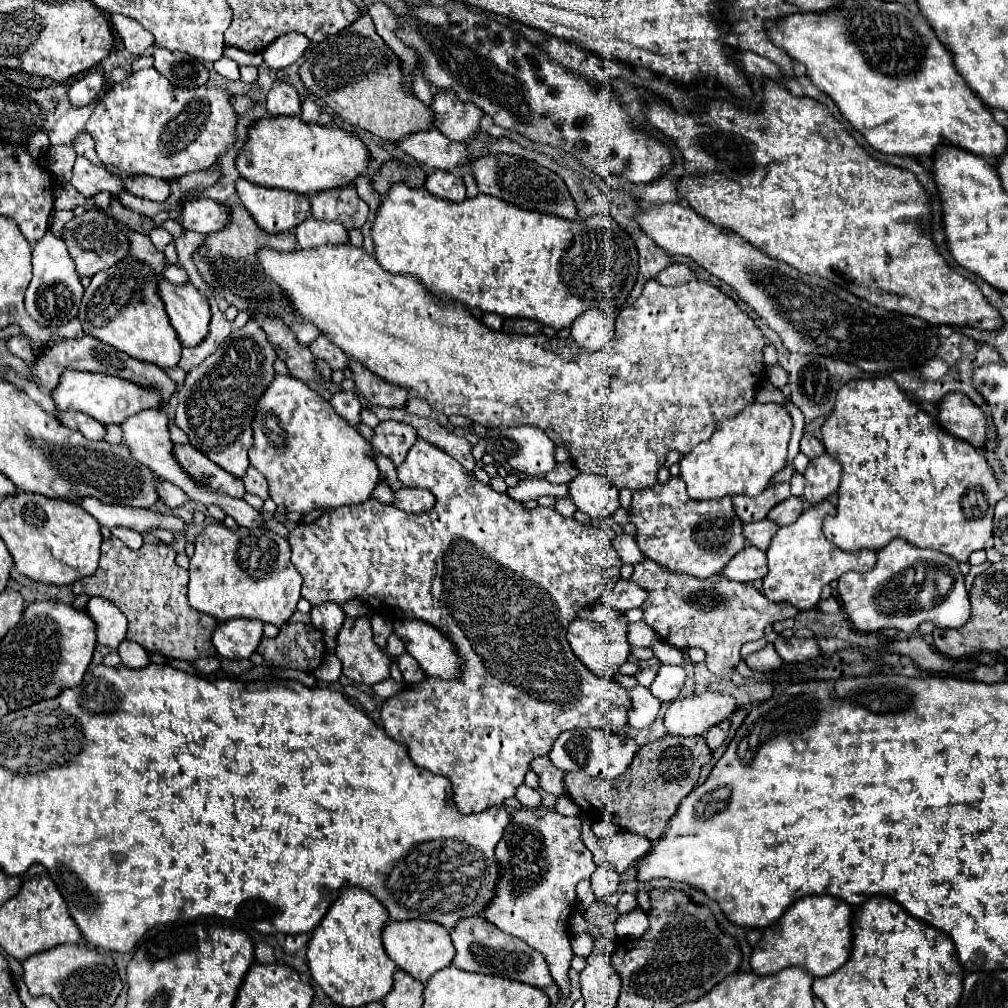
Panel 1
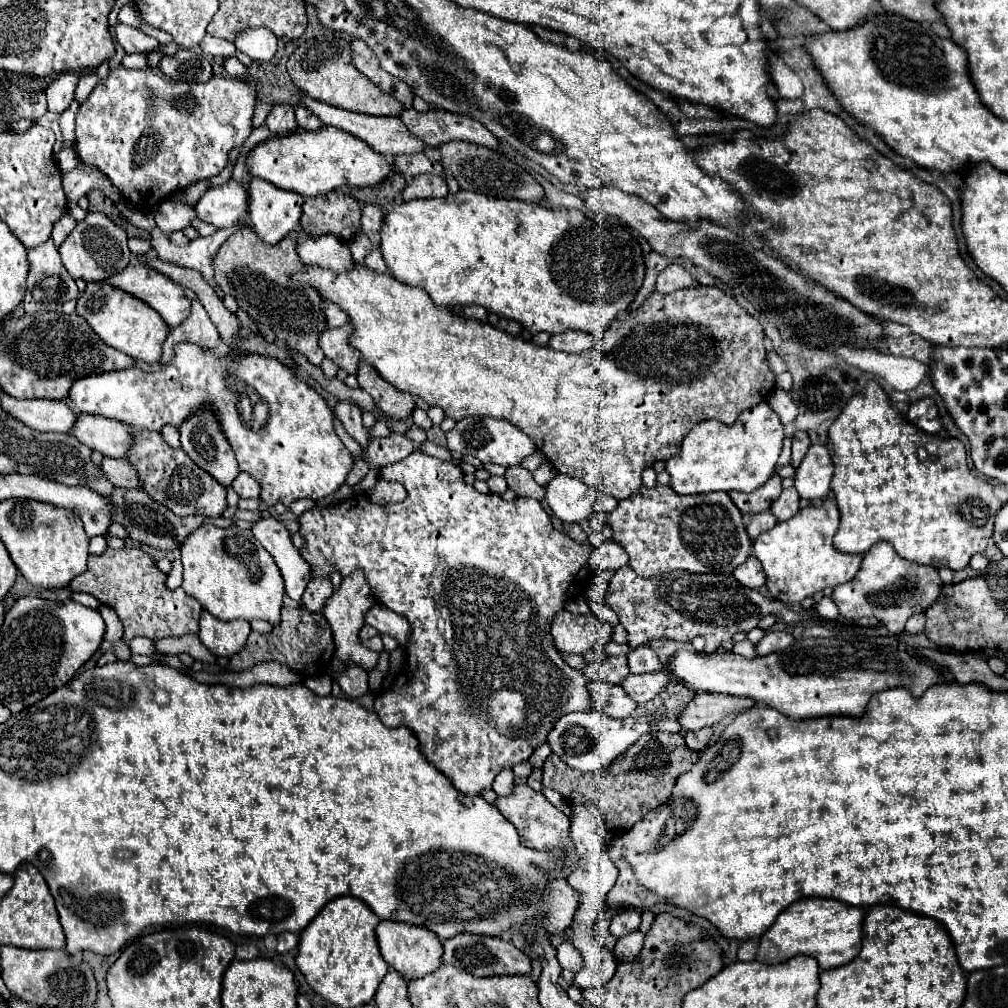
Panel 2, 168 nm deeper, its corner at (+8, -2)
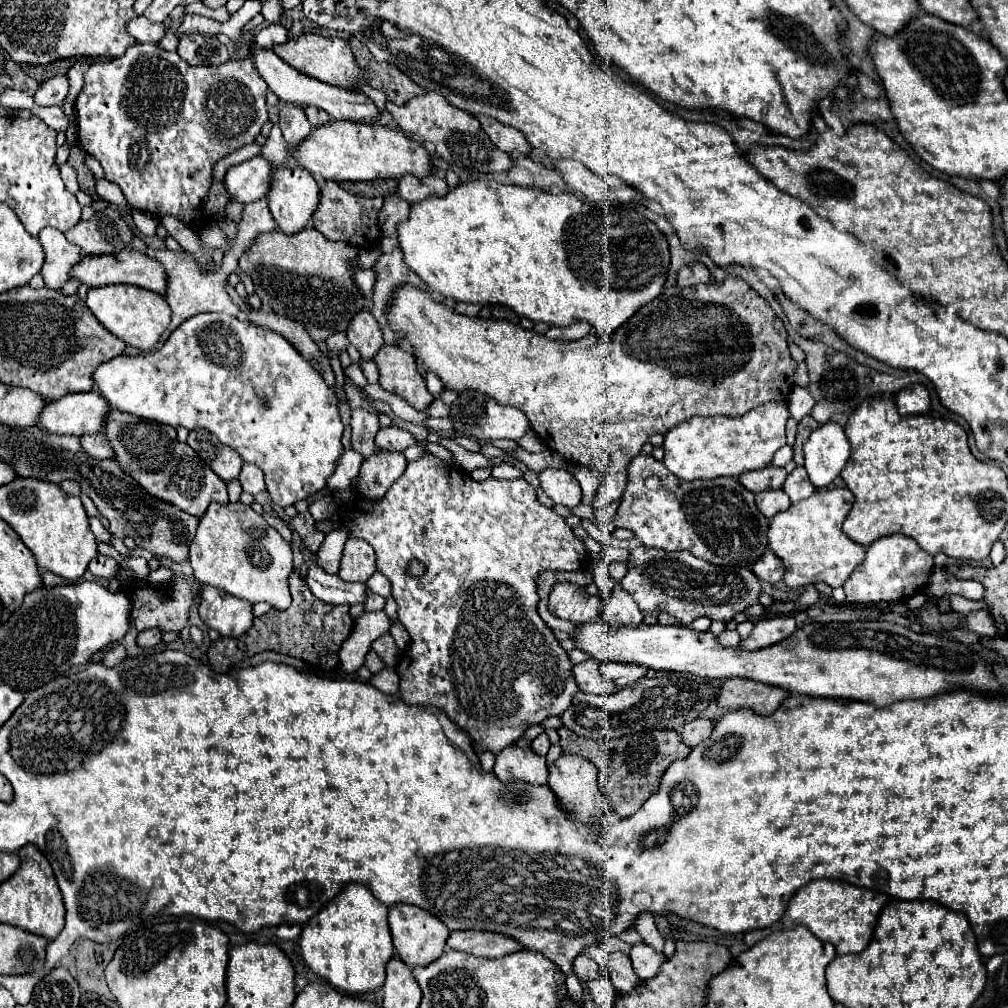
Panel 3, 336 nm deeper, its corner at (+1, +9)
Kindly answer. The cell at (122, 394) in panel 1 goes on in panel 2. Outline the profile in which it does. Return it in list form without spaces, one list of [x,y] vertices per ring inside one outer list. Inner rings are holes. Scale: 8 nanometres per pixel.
[[[181,343],[175,347],[173,361],[165,365],[159,373],[135,375],[133,369],[125,369],[83,377],[73,383],[67,401],[75,407],[75,411],[83,415],[117,419],[131,425],[135,431],[161,431],[161,427],[167,423],[179,427],[199,407],[213,407],[219,415],[225,437],[237,455],[239,469],[257,479],[263,491],[261,499],[267,507],[273,507],[279,501],[289,507],[297,499],[317,501],[329,497],[347,481],[347,475],[353,469],[353,457],[335,433],[335,415],[325,399],[307,383],[299,381],[289,367],[285,367],[277,359],[263,355],[233,353],[225,357],[215,351],[199,349],[197,345]]]

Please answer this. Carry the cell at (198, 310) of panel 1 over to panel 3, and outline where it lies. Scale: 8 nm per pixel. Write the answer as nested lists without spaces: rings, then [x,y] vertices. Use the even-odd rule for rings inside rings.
[[[122,250],[118,254],[102,254],[102,256],[82,256],[78,264],[70,270],[70,278],[92,286],[106,286],[106,284],[134,284],[158,294],[166,294],[166,272],[162,270],[162,264],[158,260],[146,256],[144,252],[136,250]]]

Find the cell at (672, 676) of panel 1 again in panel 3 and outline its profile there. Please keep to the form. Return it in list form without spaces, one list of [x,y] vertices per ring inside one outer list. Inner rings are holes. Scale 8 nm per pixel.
[[[606,662],[600,664],[600,672],[612,682],[616,684],[616,688],[624,688],[634,684],[636,680],[640,680],[646,674],[646,668],[638,666],[638,664],[614,664],[614,662]]]

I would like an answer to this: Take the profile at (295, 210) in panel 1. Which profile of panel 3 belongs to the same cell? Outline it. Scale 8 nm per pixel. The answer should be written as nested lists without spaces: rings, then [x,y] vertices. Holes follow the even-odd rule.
[[[282,166],[274,170],[272,188],[268,192],[268,206],[278,224],[278,230],[282,230],[284,234],[296,234],[304,230],[312,222],[312,214],[316,212],[318,202],[320,202],[320,188],[310,172],[306,172],[300,166],[298,168]]]

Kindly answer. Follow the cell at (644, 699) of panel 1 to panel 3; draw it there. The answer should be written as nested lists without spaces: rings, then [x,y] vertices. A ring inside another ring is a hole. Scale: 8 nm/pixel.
[[[588,658],[582,664],[576,664],[572,668],[572,672],[574,672],[574,680],[582,688],[582,692],[608,694],[608,692],[614,692],[616,690],[616,686],[610,684],[610,680],[602,676],[600,666],[598,666],[598,660],[594,660],[594,658]]]

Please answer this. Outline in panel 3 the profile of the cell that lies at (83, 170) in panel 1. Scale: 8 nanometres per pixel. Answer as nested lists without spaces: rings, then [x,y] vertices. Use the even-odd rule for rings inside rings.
[[[62,164],[62,166],[60,166],[60,176],[62,176],[62,180],[64,180],[66,190],[70,190],[72,194],[76,194],[76,192],[78,192],[78,182],[76,182],[76,172],[74,172],[74,168],[68,166],[68,164]]]

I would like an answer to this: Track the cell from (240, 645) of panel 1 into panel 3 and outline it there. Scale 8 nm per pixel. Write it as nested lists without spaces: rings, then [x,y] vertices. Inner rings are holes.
[[[214,586],[200,588],[198,614],[208,628],[218,630],[222,636],[242,636],[254,620],[248,600],[238,600]]]

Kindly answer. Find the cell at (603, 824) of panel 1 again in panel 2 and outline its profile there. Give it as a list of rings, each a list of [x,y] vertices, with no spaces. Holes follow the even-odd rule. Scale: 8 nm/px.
[[[571,805],[573,809],[573,821],[571,821],[571,839],[575,845],[575,851],[579,853],[579,867],[573,871],[567,879],[567,883],[579,893],[579,909],[575,913],[575,921],[571,927],[571,943],[581,953],[583,967],[575,973],[573,983],[577,989],[591,989],[602,987],[611,981],[615,975],[617,959],[611,949],[601,945],[595,937],[595,921],[603,909],[603,903],[615,885],[617,879],[617,867],[607,855],[607,841],[611,839],[611,833],[605,827],[603,813],[591,805]]]

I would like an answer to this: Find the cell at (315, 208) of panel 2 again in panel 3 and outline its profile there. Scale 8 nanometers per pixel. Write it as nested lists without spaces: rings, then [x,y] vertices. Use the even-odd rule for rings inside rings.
[[[326,182],[326,186],[320,192],[320,206],[314,214],[314,228],[320,230],[328,240],[342,240],[364,250],[376,248],[382,236],[378,226],[378,212],[382,204],[384,204],[384,198],[354,196],[342,190],[336,182]]]

